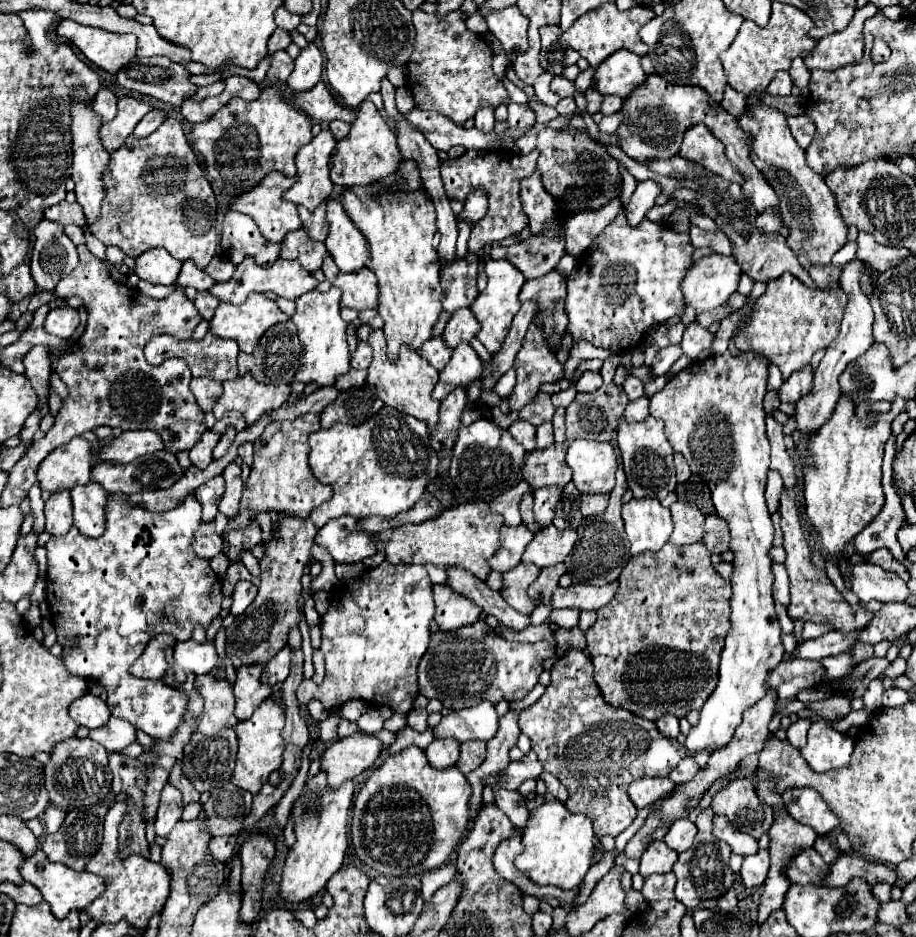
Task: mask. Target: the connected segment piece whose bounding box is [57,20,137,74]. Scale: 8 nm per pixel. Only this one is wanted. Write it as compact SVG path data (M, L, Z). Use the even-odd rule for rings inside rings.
M61 20L57 34L73 42L95 66L109 74L117 74L137 54L137 36L133 34L113 34L73 20Z

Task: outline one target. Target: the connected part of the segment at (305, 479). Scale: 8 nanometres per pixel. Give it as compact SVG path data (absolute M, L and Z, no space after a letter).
M313 412L299 416L297 420L271 422L263 430L255 446L251 476L241 498L241 512L229 520L227 530L245 526L251 520L251 512L287 510L291 516L307 518L315 506L321 506L333 496L333 490L327 484L321 484L317 478L313 478L313 472L307 464L307 438L315 430L319 430L319 414Z

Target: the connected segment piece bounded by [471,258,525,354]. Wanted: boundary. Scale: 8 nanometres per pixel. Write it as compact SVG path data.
M491 258L485 262L485 274L487 274L487 288L471 304L471 310L481 324L477 338L483 342L483 346L491 354L495 354L501 348L501 344L509 332L509 324L511 324L513 316L521 308L521 302L517 300L517 296L521 292L521 286L525 284L525 276L517 268L513 268L513 264L509 264L507 260L495 260L493 262Z

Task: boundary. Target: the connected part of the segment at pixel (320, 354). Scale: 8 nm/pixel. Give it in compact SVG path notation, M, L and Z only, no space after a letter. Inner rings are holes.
M333 286L329 292L311 290L295 300L297 308L291 320L297 326L299 340L303 346L303 358L295 374L295 380L305 384L317 382L319 386L331 386L335 382L335 376L345 374L349 370L347 322L339 314L339 298L341 298L341 290Z

